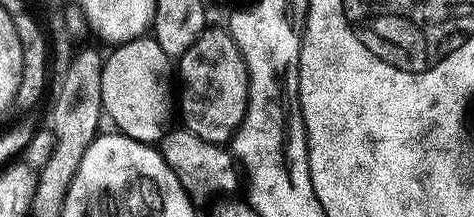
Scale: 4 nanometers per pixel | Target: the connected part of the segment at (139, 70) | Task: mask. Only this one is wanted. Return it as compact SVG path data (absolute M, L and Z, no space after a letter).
M152 35L139 36L116 45L110 56L104 57L103 78L101 79L101 106L106 117L113 119L112 127L121 135L137 140L140 144L156 145L166 132L170 131L169 119L175 116L175 64L159 46Z

